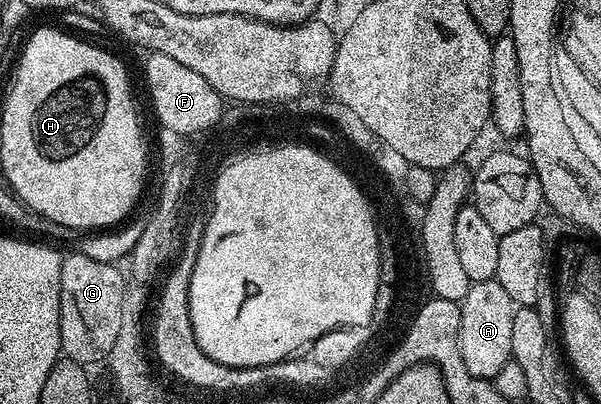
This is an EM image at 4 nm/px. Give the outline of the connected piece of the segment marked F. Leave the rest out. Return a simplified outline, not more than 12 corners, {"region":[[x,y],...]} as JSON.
{"region":[[150,52],[152,111],[181,132],[220,116],[213,82]]}

